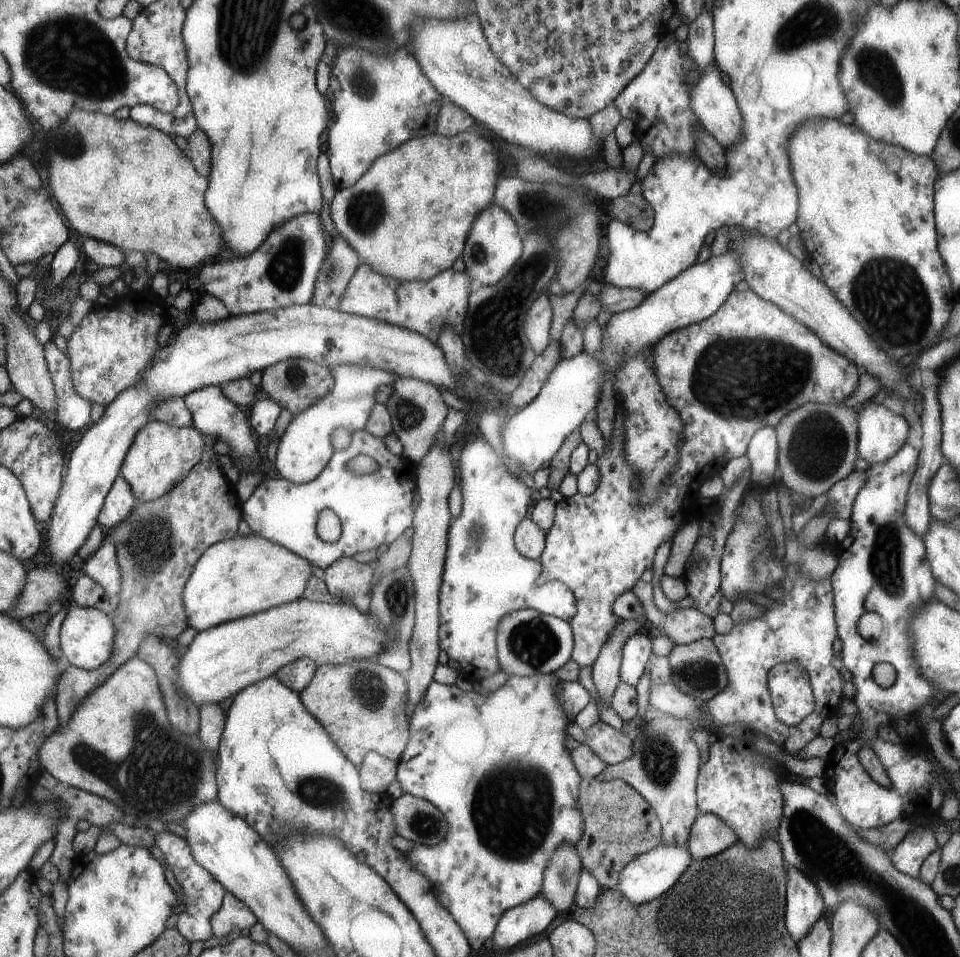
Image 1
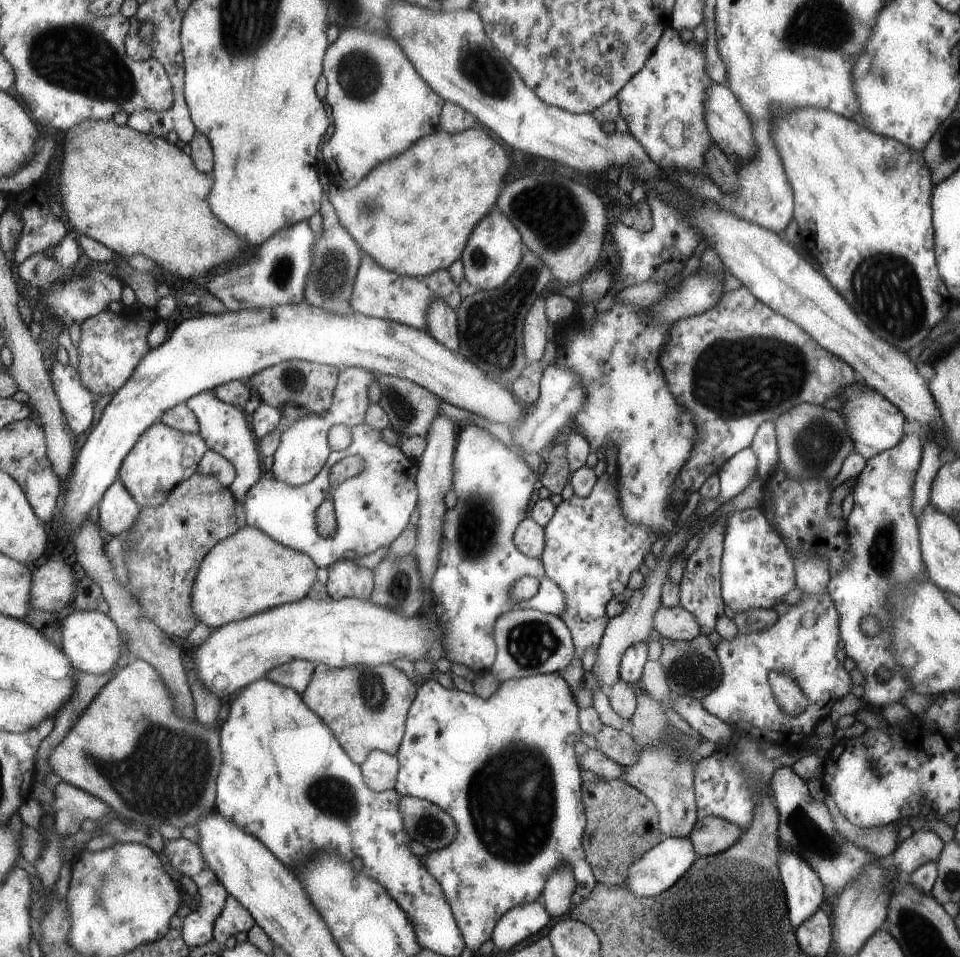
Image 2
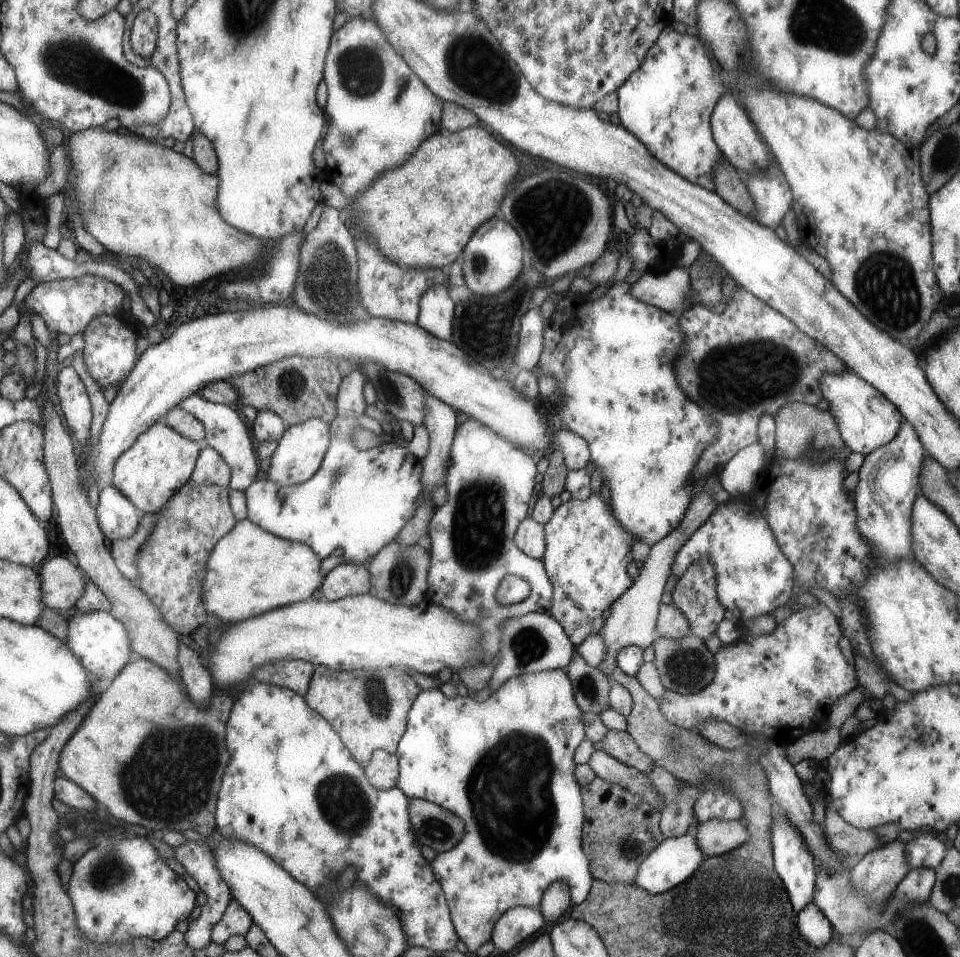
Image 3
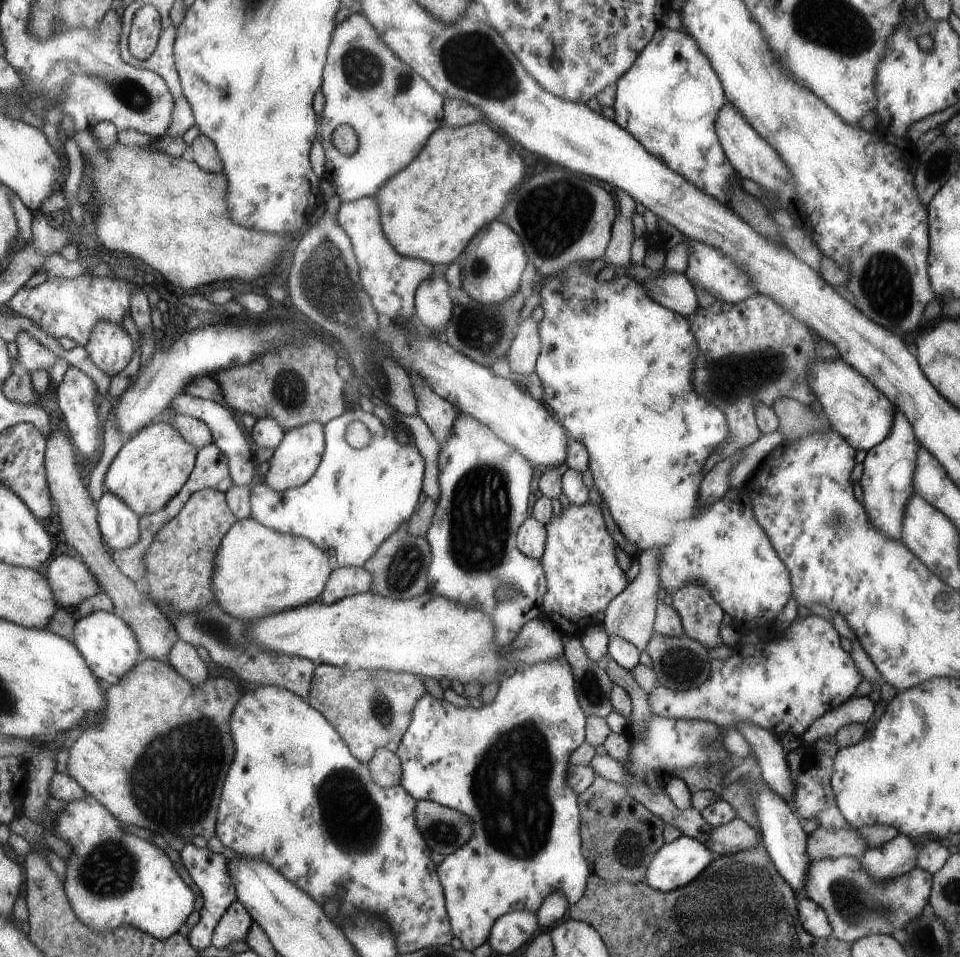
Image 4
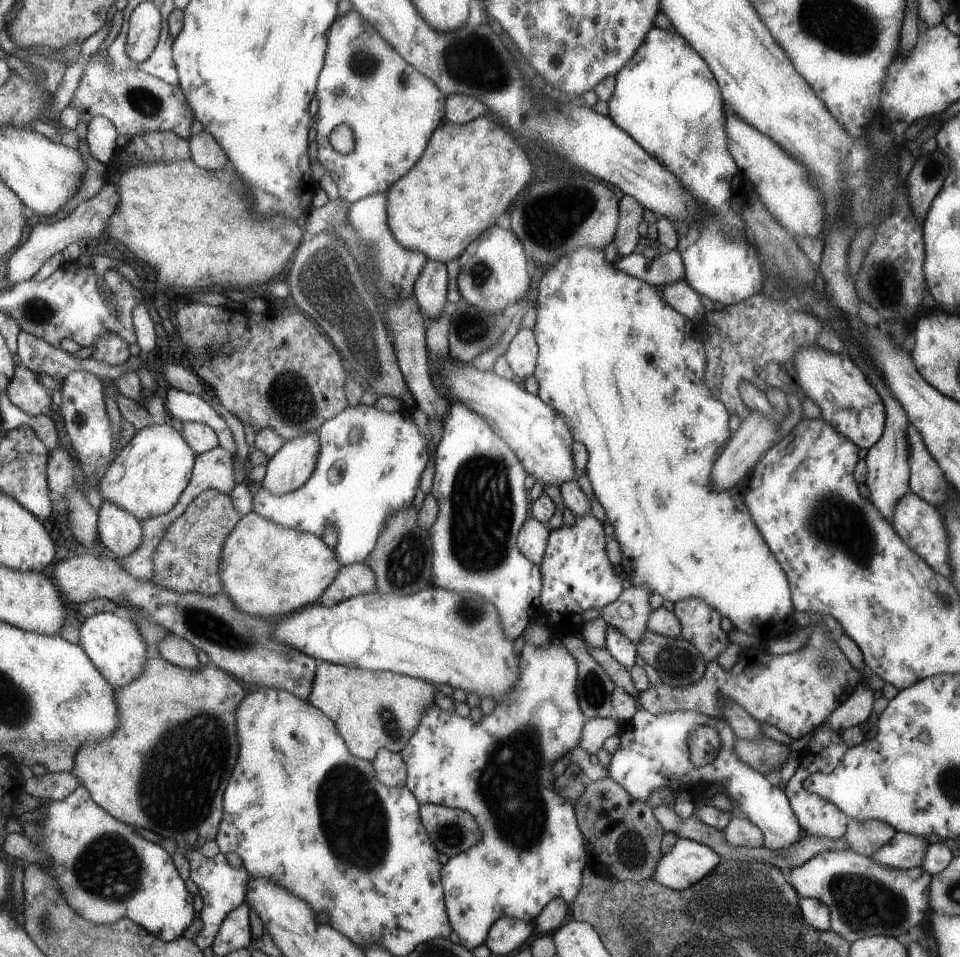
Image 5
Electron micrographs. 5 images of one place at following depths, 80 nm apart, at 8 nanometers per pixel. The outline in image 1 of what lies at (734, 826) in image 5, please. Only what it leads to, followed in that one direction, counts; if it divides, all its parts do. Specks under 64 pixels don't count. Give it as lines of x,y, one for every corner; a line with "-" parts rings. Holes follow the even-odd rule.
700,812
685,846
690,852
691,860
699,861
719,855
737,841
737,834
715,814

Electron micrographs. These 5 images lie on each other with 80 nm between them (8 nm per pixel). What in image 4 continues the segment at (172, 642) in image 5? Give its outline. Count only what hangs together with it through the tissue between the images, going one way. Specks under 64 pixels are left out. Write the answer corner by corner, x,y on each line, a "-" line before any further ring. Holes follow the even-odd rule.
179,639
171,649
168,662
173,665
184,677
187,677
195,686
201,686
209,678
209,666
199,656
197,647

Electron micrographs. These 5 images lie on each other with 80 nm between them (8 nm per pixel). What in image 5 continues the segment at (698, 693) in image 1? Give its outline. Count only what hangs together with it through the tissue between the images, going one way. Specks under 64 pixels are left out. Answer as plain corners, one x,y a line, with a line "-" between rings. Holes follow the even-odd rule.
647,631
637,642
639,662
648,663
659,675
659,680
670,689
695,684
706,672
707,660
693,644
683,638
670,638

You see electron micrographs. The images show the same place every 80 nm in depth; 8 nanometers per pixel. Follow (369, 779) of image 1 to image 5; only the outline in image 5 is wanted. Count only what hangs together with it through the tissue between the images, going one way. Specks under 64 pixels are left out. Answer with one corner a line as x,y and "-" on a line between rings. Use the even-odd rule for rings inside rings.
383,749
373,764
378,780
382,784
387,787
407,785
407,764
401,753
393,753

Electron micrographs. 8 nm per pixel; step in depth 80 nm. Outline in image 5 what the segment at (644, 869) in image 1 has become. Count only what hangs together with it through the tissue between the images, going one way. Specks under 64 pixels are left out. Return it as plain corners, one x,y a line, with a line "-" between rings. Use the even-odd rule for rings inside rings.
678,838
674,847
659,856
653,880
667,888
685,889
710,875
721,860
709,846

